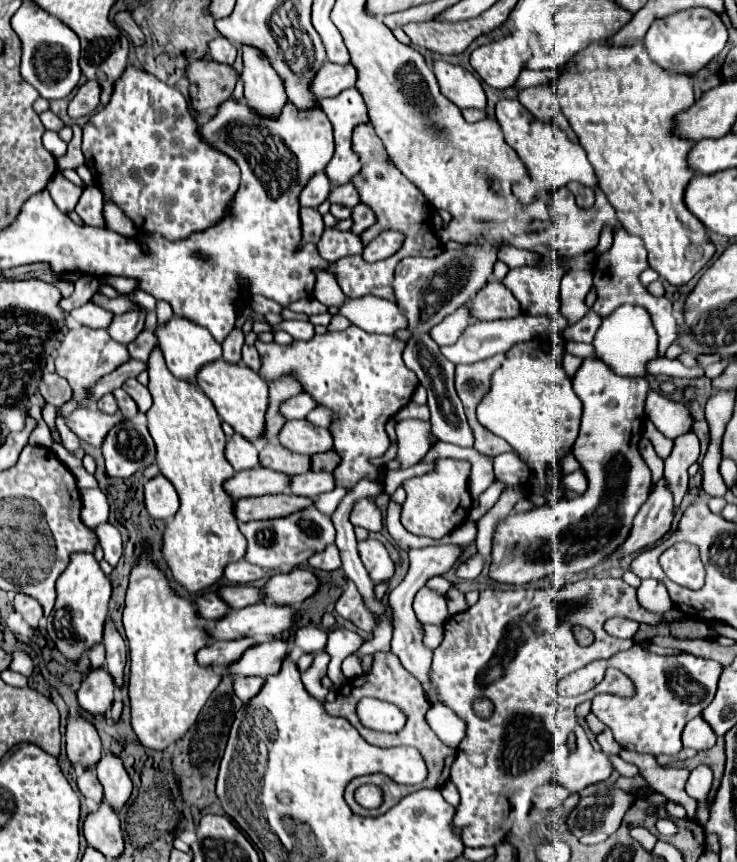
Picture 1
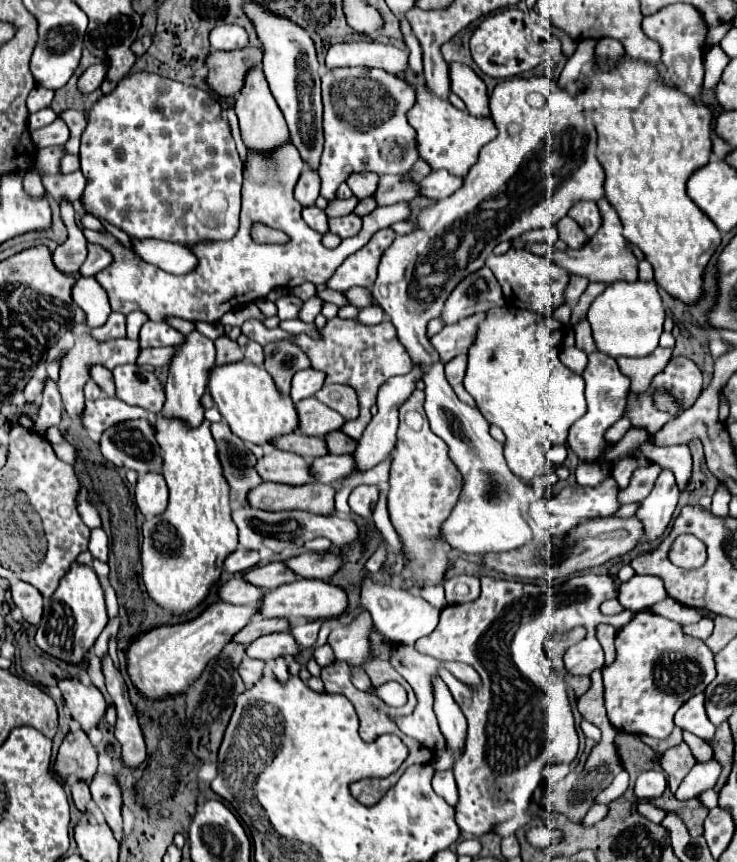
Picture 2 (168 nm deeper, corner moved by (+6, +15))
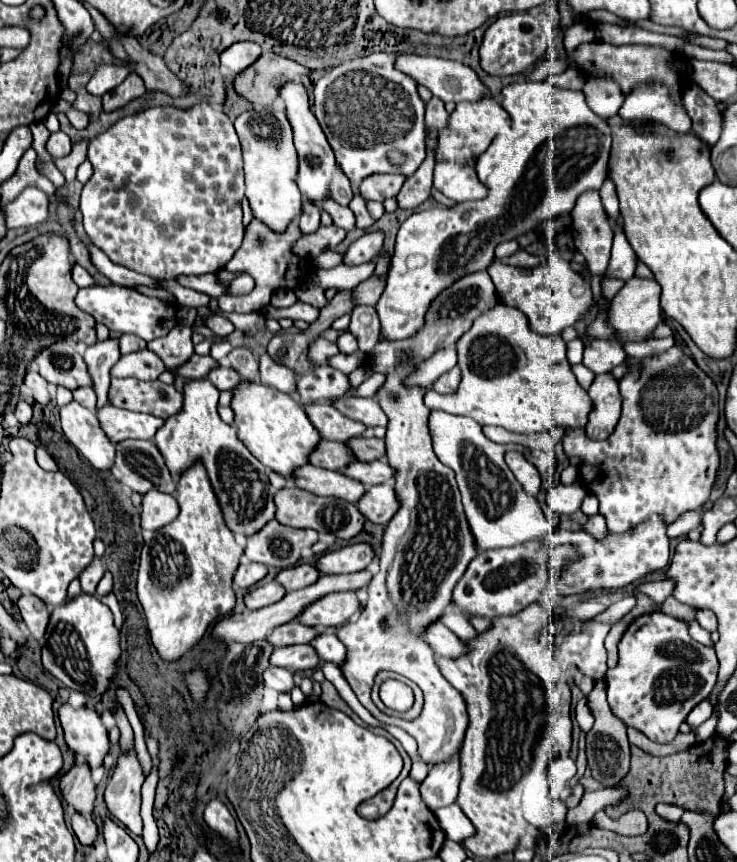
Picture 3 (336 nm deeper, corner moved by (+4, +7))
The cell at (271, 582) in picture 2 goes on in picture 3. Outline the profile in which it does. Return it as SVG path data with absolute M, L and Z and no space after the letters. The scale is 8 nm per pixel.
M311 563L311 565L295 565L289 569L279 571L277 575L277 583L281 583L287 591L295 591L295 589L303 589L307 585L313 585L319 579L319 569Z

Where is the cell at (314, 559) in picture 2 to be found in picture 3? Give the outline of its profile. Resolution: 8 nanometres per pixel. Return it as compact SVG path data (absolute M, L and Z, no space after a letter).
M355 543L341 547L337 551L329 551L319 557L317 567L321 573L355 573L367 569L367 565L375 559L375 551L369 543Z

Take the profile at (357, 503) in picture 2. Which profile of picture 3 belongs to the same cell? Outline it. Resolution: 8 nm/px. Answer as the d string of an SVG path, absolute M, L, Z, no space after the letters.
M383 483L383 485L369 487L357 505L359 505L359 511L365 515L365 519L379 525L387 525L399 509L399 499L397 499L395 487L389 483Z

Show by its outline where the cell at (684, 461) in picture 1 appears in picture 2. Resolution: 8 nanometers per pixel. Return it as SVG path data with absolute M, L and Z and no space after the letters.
M663 469L655 481L653 491L641 503L637 517L645 527L645 539L659 539L669 525L675 505L679 499L679 487L675 475L669 469Z

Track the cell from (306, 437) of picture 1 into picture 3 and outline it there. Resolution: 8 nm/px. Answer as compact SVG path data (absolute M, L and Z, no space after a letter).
M311 403L311 405L305 405L305 411L307 411L311 423L323 435L323 439L345 443L351 437L359 437L367 431L367 425L363 425L361 421L349 419L347 415L337 411L333 405Z

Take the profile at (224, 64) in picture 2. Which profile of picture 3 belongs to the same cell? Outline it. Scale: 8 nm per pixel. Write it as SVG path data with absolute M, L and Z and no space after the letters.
M263 53L247 73L235 79L235 91L251 101L255 107L271 107L279 97L279 89L301 75L309 75L311 69L279 57L275 53Z

